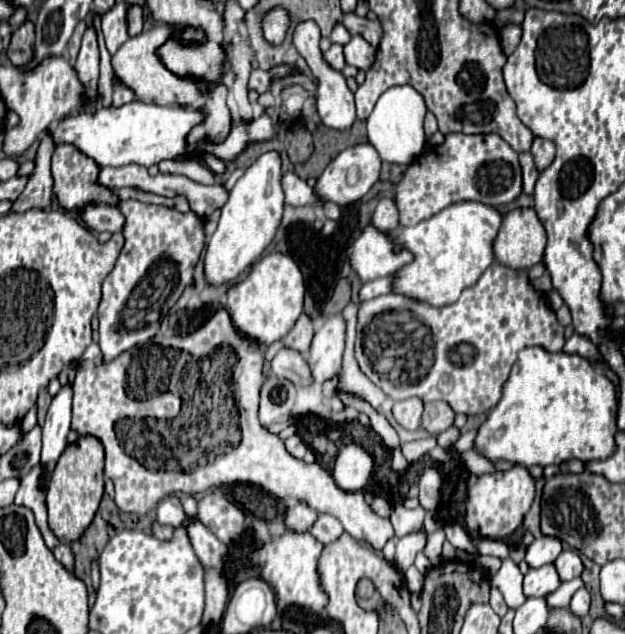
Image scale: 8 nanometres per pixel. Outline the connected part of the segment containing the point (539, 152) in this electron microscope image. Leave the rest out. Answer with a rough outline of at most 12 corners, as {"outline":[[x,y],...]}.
{"outline":[[534,138],[532,156],[538,170],[552,164],[556,146],[552,140]]}

